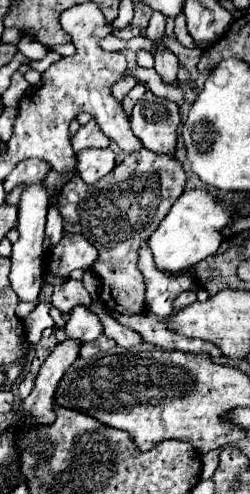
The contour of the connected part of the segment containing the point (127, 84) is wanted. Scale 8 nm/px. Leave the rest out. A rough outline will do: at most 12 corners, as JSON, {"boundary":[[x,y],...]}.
{"boundary":[[128,76],[115,83],[113,95],[122,103],[123,97],[133,89],[136,80]]}

